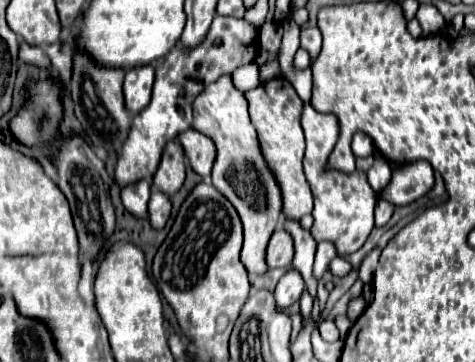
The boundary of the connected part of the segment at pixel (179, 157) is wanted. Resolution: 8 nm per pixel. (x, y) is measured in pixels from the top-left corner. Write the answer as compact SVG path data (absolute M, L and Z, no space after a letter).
M172 140L166 144L160 166L156 170L154 176L154 186L158 186L164 194L172 196L176 194L186 178L186 162L184 162L184 150L180 146L180 142Z

